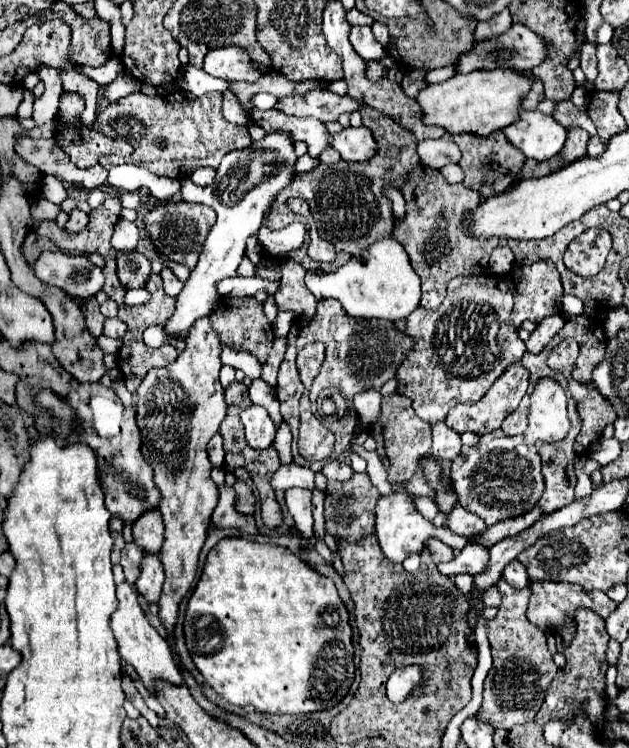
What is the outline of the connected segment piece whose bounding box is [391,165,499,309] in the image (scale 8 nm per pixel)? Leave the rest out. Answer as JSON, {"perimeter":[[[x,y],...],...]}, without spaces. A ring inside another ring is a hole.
{"perimeter":[[[415,165],[407,173],[401,193],[405,197],[405,217],[395,223],[391,235],[405,247],[413,269],[421,277],[421,307],[437,309],[445,299],[447,283],[453,277],[489,271],[489,257],[499,245],[499,239],[491,237],[489,241],[477,241],[477,237],[469,237],[469,233],[461,229],[461,217],[465,217],[469,209],[475,209],[481,203],[481,197],[477,191],[467,189],[461,183],[449,185],[437,169]],[[409,183],[415,183],[415,187],[409,189]]]}

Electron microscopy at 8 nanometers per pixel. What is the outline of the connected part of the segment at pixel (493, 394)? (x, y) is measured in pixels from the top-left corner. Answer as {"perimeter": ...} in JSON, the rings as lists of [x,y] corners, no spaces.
{"perimeter":[[[513,363],[509,365],[509,369],[491,385],[489,393],[485,393],[485,397],[477,403],[477,405],[455,405],[451,411],[449,411],[449,417],[447,417],[447,425],[451,429],[455,429],[457,433],[463,433],[463,431],[471,431],[471,433],[489,433],[489,431],[495,431],[497,427],[501,427],[503,419],[513,413],[519,405],[519,401],[523,399],[525,391],[529,387],[529,371],[521,365],[521,363]]]}

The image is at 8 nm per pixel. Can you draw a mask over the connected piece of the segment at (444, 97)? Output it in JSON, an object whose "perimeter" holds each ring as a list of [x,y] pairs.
{"perimeter":[[[511,69],[473,71],[467,75],[457,73],[453,79],[437,85],[427,85],[425,89],[421,89],[421,93],[417,93],[415,101],[421,107],[423,123],[427,123],[429,127],[441,127],[451,135],[473,133],[479,137],[487,137],[489,133],[517,121],[521,101],[525,93],[529,93],[531,83],[531,79]]]}

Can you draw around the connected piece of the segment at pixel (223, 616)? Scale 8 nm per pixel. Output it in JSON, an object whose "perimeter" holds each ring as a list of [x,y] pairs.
{"perimeter":[[[223,539],[219,541],[219,545],[215,549],[209,551],[207,557],[207,565],[203,567],[201,579],[189,599],[187,605],[187,615],[185,615],[185,639],[187,639],[187,649],[197,665],[197,669],[201,671],[201,675],[205,677],[205,681],[221,695],[225,697],[229,703],[239,705],[239,707],[247,707],[253,705],[257,711],[261,713],[289,713],[289,715],[297,715],[297,713],[313,713],[313,711],[323,711],[323,709],[331,709],[337,703],[343,701],[343,697],[349,693],[349,687],[355,679],[355,647],[353,647],[353,629],[349,623],[349,611],[345,607],[345,603],[341,601],[337,587],[331,579],[319,575],[315,569],[311,569],[307,563],[303,563],[297,555],[293,555],[287,547],[279,547],[279,545],[267,545],[267,543],[255,543],[255,541],[247,541],[247,539]]]}

